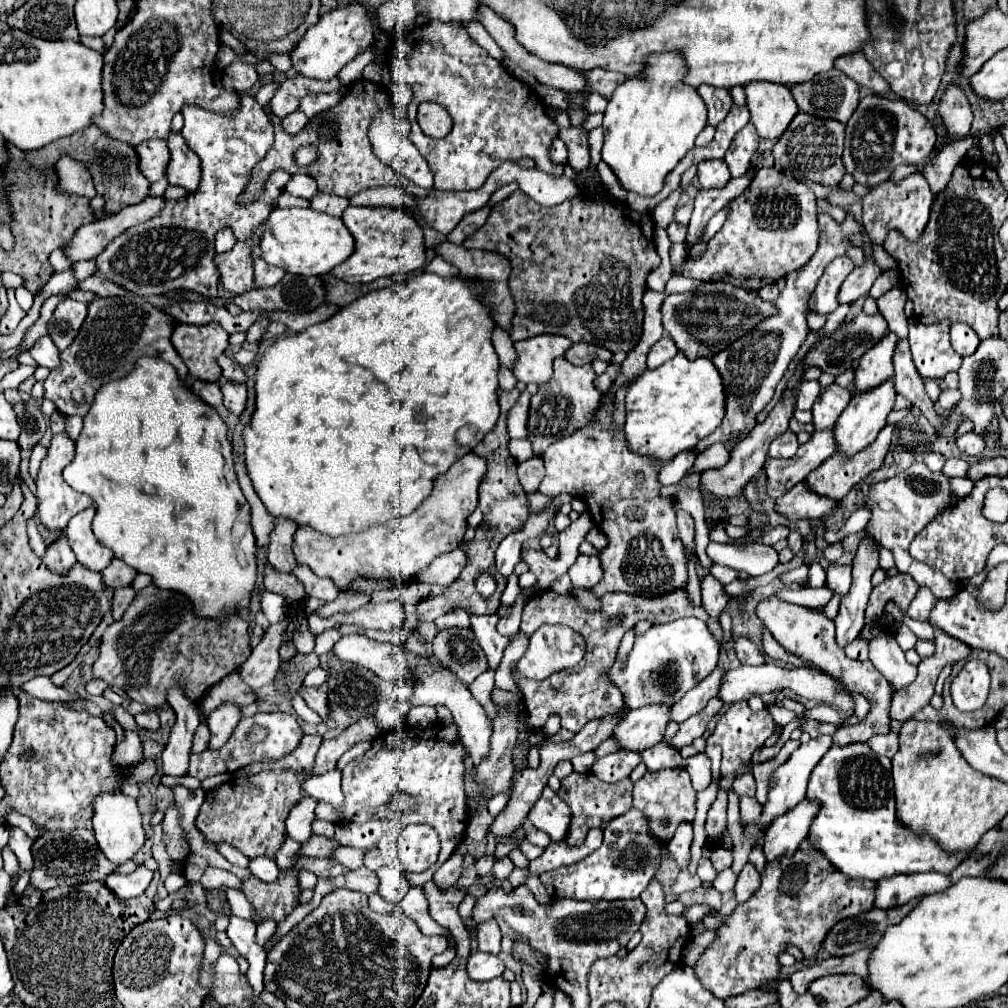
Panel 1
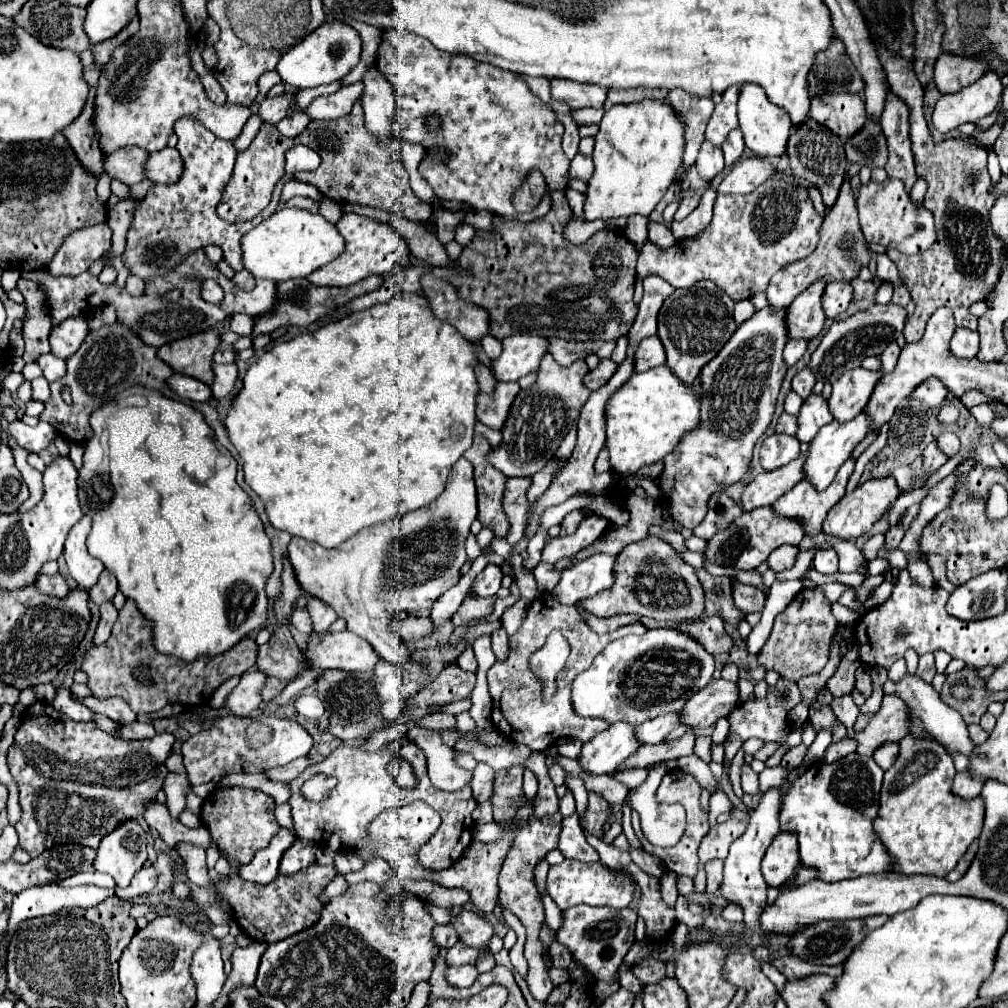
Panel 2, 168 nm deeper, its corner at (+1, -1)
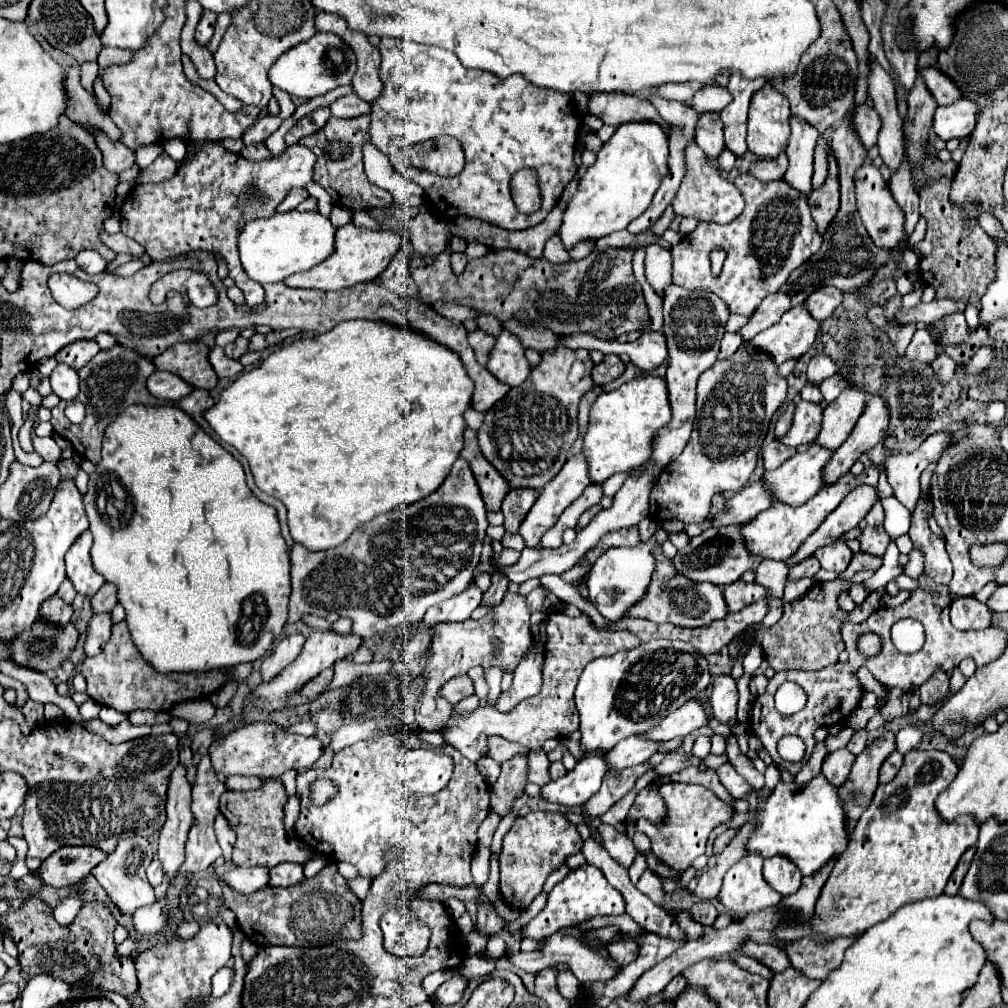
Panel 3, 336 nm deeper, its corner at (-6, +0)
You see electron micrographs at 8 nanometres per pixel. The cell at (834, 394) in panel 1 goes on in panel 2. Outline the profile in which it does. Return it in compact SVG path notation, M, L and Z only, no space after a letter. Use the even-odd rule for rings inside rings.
M810 395L800 413L798 413L798 429L796 429L796 439L800 443L810 443L814 435L818 433L820 427L832 421L828 403L822 399L822 395Z

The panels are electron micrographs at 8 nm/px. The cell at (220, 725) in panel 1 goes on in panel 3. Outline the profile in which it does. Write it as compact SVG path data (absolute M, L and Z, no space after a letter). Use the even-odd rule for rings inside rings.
M289 634L283 636L271 650L271 654L261 662L261 680L269 682L275 676L279 676L299 654L301 646L305 642L305 636L301 634Z

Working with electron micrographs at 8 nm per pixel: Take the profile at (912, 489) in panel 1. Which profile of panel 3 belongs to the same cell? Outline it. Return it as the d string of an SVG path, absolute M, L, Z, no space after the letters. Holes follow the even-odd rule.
M875 486L853 488L843 498L843 502L827 516L827 520L811 534L811 538L807 538L807 542L799 548L799 554L795 554L793 558L787 560L787 564L793 566L793 564L801 562L803 558L811 556L817 548L833 544L841 534L855 528L867 516L867 512L873 508L875 502L879 502Z

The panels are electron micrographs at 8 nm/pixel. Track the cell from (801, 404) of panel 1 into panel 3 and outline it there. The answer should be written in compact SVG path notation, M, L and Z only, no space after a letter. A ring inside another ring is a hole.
M817 354L813 356L813 360L809 362L809 368L807 368L807 380L815 386L819 386L825 378L829 378L831 374L835 374L837 368L835 368L835 362L825 356L825 354Z

